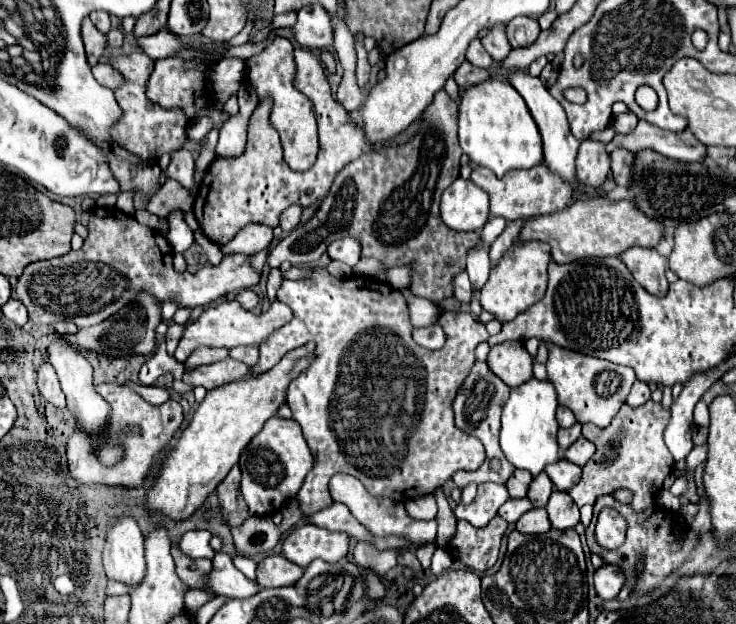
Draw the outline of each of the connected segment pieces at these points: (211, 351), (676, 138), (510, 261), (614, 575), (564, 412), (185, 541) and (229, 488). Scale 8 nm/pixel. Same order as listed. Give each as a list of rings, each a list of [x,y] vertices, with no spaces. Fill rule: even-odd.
[[[197,348],[187,360],[185,360],[185,372],[191,372],[203,364],[209,364],[209,362],[217,362],[217,360],[223,360],[229,356],[229,350],[227,348]]]
[[[639,120],[637,128],[631,134],[615,134],[613,142],[607,144],[607,154],[619,146],[629,152],[653,150],[661,156],[675,158],[681,162],[703,162],[705,152],[705,146],[699,144],[699,140],[695,140],[689,128],[683,132],[671,132],[655,128],[645,120]]]
[[[513,242],[513,246],[491,268],[487,284],[481,288],[481,306],[495,314],[499,322],[513,320],[519,312],[543,298],[547,288],[547,264],[551,260],[551,246],[545,242]]]
[[[603,564],[595,570],[595,590],[603,600],[611,600],[625,584],[625,574],[617,564]]]
[[[557,406],[557,422],[561,428],[569,428],[575,424],[575,416],[569,412],[569,408],[565,406]]]
[[[191,530],[181,538],[179,548],[191,558],[213,558],[215,552],[209,546],[209,538],[211,538],[211,532],[207,530]]]
[[[233,466],[231,472],[225,476],[225,480],[217,486],[217,498],[219,498],[219,510],[221,510],[221,520],[229,528],[241,526],[251,514],[249,508],[239,492],[239,480],[241,472],[239,466]]]

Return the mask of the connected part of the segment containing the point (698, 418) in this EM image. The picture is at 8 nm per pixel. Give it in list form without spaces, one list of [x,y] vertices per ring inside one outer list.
[[[699,400],[695,406],[695,424],[697,426],[709,426],[709,408],[703,400]]]

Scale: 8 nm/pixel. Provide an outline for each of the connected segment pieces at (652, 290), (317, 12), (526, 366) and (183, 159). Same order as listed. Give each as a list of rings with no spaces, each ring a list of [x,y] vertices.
[[[633,246],[621,254],[621,260],[633,274],[633,278],[653,296],[667,294],[667,258],[661,256],[655,248],[641,248]]]
[[[321,4],[301,8],[297,12],[297,22],[293,26],[295,40],[311,50],[333,48],[333,24],[331,16]]]
[[[503,342],[491,348],[487,364],[509,388],[515,388],[533,378],[533,358],[523,342]]]
[[[181,148],[173,154],[173,160],[171,160],[169,168],[165,170],[165,178],[173,178],[191,190],[193,188],[193,172],[195,172],[195,158],[191,152]]]

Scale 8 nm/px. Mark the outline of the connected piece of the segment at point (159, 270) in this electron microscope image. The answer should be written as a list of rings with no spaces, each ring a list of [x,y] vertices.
[[[93,208],[91,214],[89,236],[81,250],[29,264],[21,274],[15,288],[17,298],[27,306],[29,318],[35,324],[51,326],[71,320],[79,328],[95,326],[123,308],[141,290],[147,290],[161,302],[175,300],[181,306],[193,308],[257,284],[257,272],[245,254],[225,256],[219,266],[205,266],[197,274],[179,274],[173,270],[173,250],[161,232],[141,226],[133,216],[117,208]]]

